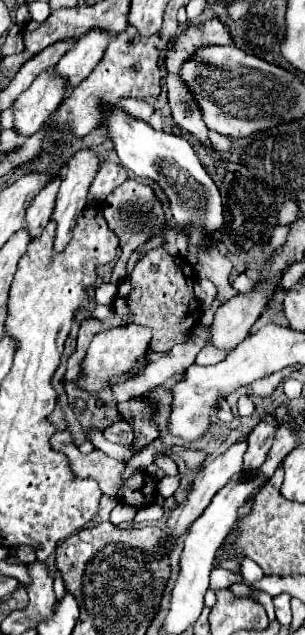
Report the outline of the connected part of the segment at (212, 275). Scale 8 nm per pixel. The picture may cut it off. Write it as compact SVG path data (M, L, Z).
M211 243L209 247L205 247L199 253L199 261L197 261L197 273L201 277L207 277L209 281L213 281L217 287L217 298L220 305L226 303L233 295L237 295L237 291L229 285L229 273L231 273L231 261L219 253L217 243Z

